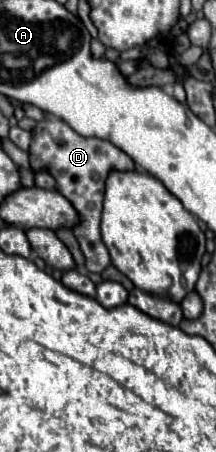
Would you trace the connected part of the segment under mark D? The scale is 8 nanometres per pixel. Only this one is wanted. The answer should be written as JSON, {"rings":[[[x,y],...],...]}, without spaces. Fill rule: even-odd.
{"rings":[[[47,117],[45,121],[37,123],[37,127],[33,129],[33,143],[29,147],[29,155],[31,155],[31,167],[35,171],[47,167],[57,181],[59,193],[65,195],[81,215],[81,223],[73,227],[73,235],[77,237],[79,247],[85,255],[85,267],[91,273],[101,273],[111,263],[109,251],[99,235],[105,179],[111,169],[127,171],[127,169],[135,169],[135,163],[109,141],[95,139],[95,137],[81,137],[65,121],[57,117]]]}

